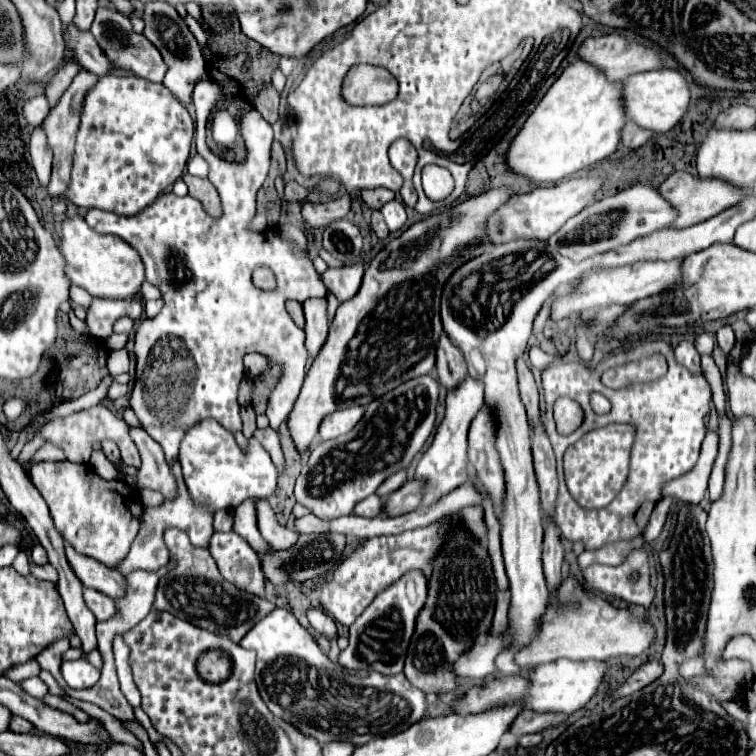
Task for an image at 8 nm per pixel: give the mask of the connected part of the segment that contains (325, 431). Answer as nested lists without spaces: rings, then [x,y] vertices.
[[[348,407],[336,413],[330,413],[328,417],[324,417],[320,425],[320,431],[318,431],[320,439],[334,439],[348,433],[360,421],[362,415],[364,415],[364,407]]]

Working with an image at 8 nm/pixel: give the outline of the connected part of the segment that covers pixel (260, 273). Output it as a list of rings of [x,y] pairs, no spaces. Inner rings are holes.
[[[258,267],[252,275],[252,281],[256,287],[260,289],[276,289],[276,279],[274,273],[268,267]]]

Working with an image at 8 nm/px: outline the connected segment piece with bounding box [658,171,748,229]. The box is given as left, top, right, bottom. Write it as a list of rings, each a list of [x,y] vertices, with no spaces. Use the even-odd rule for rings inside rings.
[[[676,171],[672,173],[660,187],[658,187],[658,193],[668,199],[668,203],[678,211],[678,217],[670,223],[672,229],[686,229],[686,227],[692,227],[696,223],[702,223],[718,213],[722,213],[724,209],[728,209],[730,205],[736,205],[738,201],[744,199],[744,193],[742,189],[736,189],[732,185],[728,185],[726,181],[720,181],[720,179],[700,179],[700,177],[692,177],[690,173],[686,171]]]

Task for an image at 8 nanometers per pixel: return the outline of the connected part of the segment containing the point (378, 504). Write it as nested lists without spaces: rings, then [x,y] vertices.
[[[372,495],[372,497],[366,497],[362,503],[358,503],[354,513],[360,517],[378,517],[378,515],[382,517],[382,513],[384,513],[382,505],[384,505],[384,499],[378,495]]]

